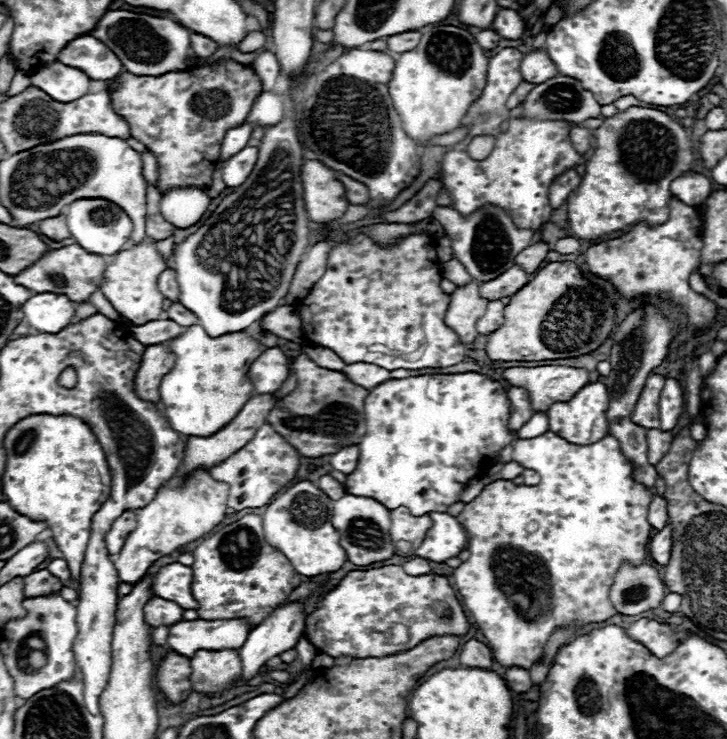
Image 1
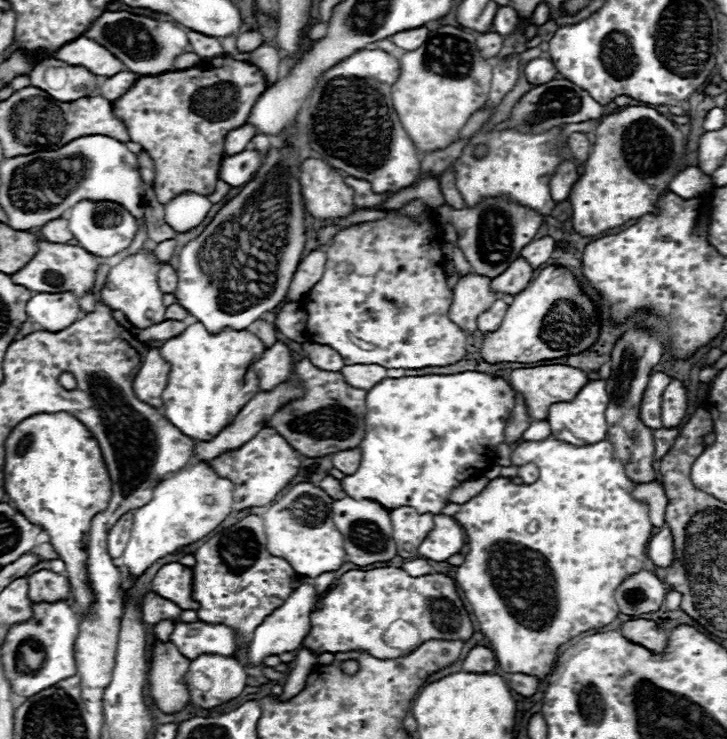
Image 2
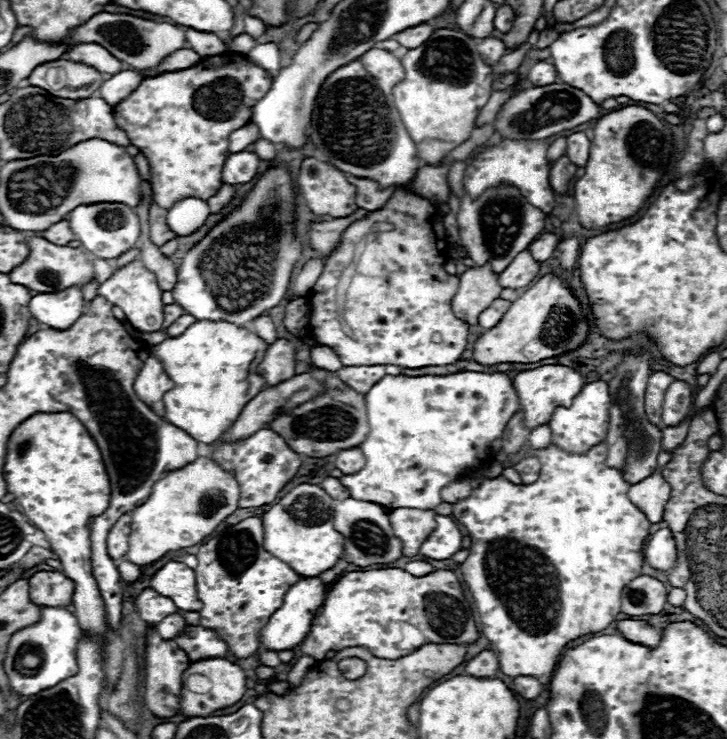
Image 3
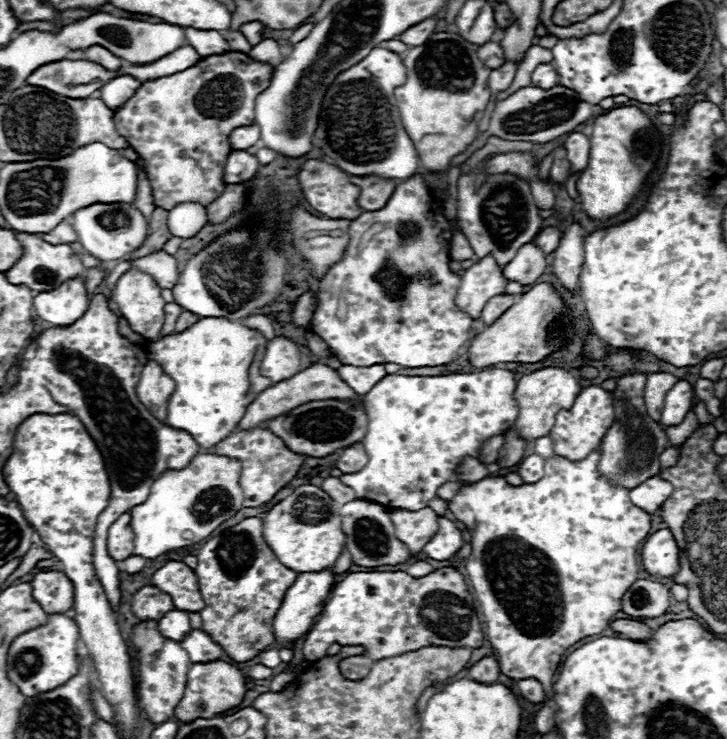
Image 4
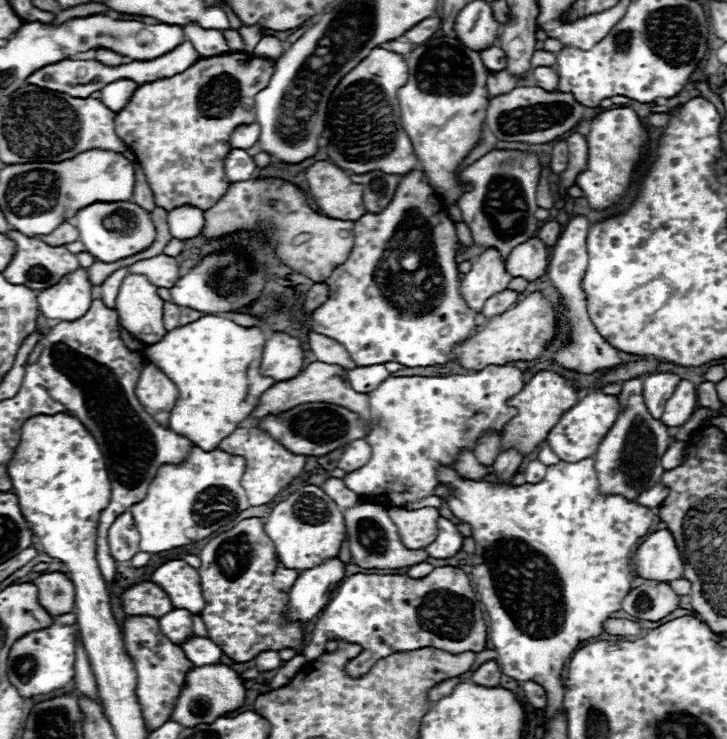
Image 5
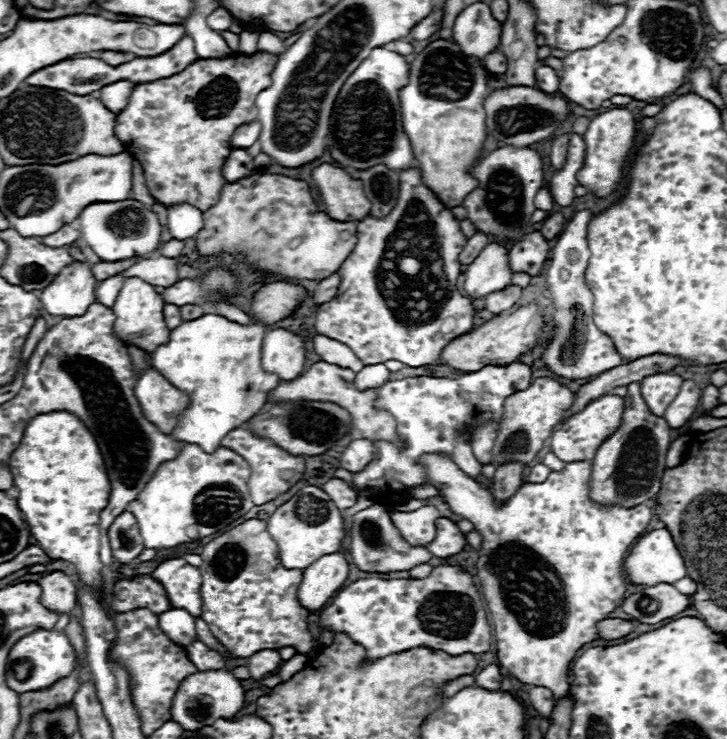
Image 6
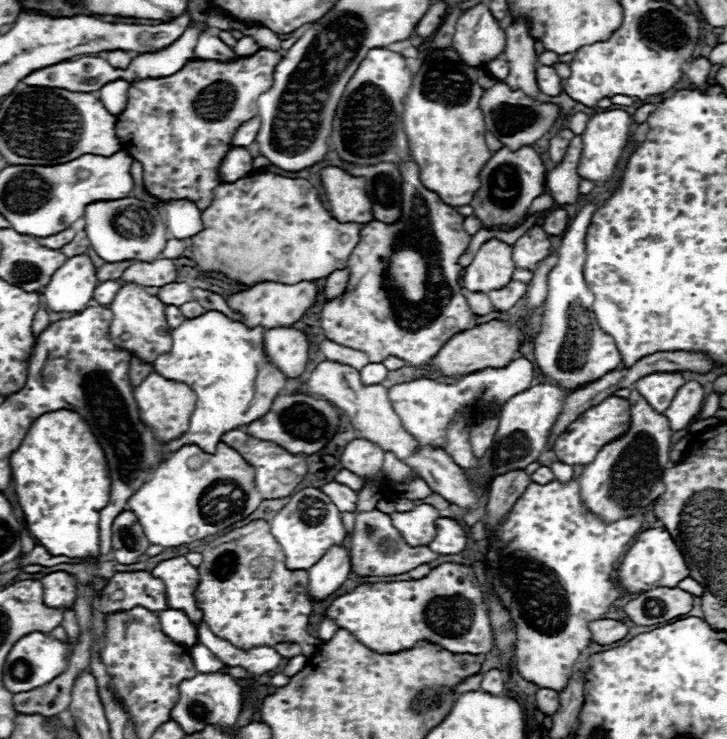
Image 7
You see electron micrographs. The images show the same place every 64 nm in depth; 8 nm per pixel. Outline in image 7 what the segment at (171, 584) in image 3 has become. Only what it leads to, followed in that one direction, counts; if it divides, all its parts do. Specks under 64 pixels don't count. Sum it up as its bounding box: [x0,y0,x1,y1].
[152,556,202,624]

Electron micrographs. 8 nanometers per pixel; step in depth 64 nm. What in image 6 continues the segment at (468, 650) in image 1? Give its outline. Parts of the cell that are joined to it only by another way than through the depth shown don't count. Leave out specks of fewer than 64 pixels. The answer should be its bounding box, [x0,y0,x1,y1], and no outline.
[474,664,502,690]

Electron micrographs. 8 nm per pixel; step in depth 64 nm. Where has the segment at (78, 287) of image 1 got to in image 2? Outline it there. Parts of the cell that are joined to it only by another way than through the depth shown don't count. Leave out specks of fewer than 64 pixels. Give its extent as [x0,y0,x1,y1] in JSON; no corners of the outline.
[12,242,102,298]

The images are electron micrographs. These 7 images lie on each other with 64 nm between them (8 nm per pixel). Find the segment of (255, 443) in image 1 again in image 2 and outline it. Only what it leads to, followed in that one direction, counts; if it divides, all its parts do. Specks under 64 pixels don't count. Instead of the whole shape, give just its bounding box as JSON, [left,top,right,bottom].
[210,426,300,510]

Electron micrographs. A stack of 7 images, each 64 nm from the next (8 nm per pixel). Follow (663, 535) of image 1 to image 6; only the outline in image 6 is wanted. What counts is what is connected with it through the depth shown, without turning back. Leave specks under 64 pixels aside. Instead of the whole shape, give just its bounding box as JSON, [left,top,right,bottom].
[624,528,686,584]

